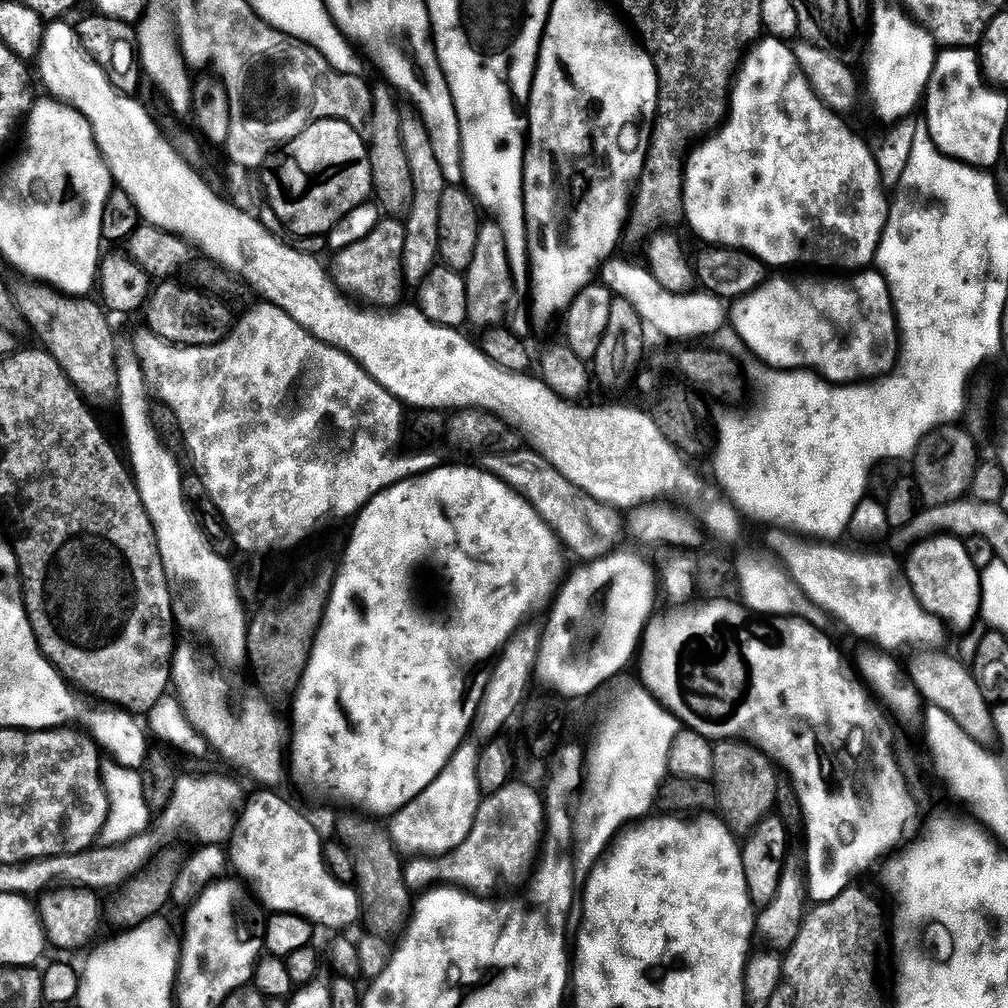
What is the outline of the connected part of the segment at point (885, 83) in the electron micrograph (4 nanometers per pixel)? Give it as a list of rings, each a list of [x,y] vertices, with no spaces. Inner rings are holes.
[[[899,7],[892,8],[889,12],[880,12],[870,24],[870,44],[872,49],[868,52],[868,92],[876,103],[876,112],[889,120],[898,120],[910,113],[914,108],[922,104],[925,99],[928,83],[932,77],[932,71],[936,68],[936,57],[938,45],[935,38],[926,31],[924,27],[916,23],[910,16],[906,15]]]

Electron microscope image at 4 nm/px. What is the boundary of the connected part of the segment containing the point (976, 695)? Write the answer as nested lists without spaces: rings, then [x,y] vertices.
[[[920,652],[906,666],[909,680],[915,685],[921,699],[931,707],[944,710],[954,722],[979,745],[990,748],[996,740],[996,724],[991,704],[985,700],[971,669],[952,656],[942,652]]]

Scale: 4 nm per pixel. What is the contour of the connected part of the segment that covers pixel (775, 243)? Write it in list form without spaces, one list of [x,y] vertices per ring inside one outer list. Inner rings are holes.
[[[764,38],[745,55],[732,86],[730,111],[722,127],[715,134],[709,135],[699,146],[691,149],[684,165],[684,220],[705,240],[705,245],[738,248],[741,252],[756,256],[766,266],[772,267],[773,264],[776,270],[788,270],[791,264],[817,264],[820,268],[867,269],[876,259],[890,207],[890,196],[879,176],[875,151],[871,147],[868,149],[867,142],[858,133],[852,132],[851,126],[844,121],[847,119],[841,113],[833,112],[821,100],[818,93],[808,84],[804,71],[796,60],[795,51],[788,47],[783,40]]]

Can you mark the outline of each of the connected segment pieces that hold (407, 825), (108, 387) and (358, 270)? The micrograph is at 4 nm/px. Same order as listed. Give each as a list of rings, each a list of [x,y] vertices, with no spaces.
[[[465,742],[452,755],[442,774],[438,774],[438,778],[434,778],[434,782],[430,782],[430,786],[414,798],[414,802],[391,817],[391,838],[401,853],[409,852],[407,855],[412,858],[445,856],[466,842],[481,799],[478,790],[478,748],[471,742]]]
[[[43,282],[24,283],[28,284],[15,285],[14,295],[25,325],[44,343],[43,351],[56,359],[74,387],[87,397],[113,395],[118,355],[109,313],[95,299],[68,296]]]
[[[396,218],[381,219],[379,224],[374,226],[374,230],[370,230],[370,234],[366,234],[366,238],[362,238],[358,242],[354,242],[350,246],[339,249],[335,253],[336,256],[332,260],[332,268],[330,266],[330,276],[340,292],[347,294],[353,301],[365,300],[365,305],[371,306],[376,310],[392,310],[401,303],[400,295],[406,289],[406,281],[404,279],[404,230],[405,225]]]

